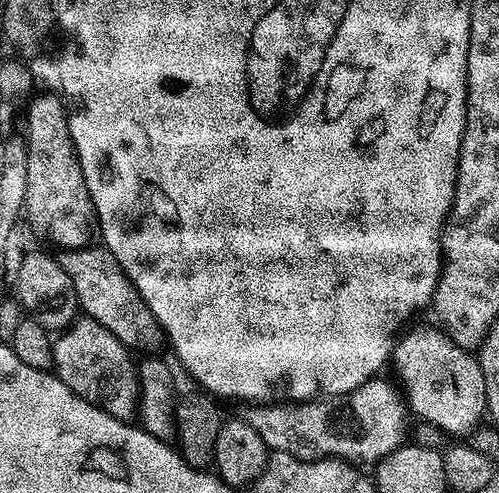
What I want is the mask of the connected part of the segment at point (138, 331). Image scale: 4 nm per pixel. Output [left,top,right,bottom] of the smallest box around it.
[57,245,164,353]

